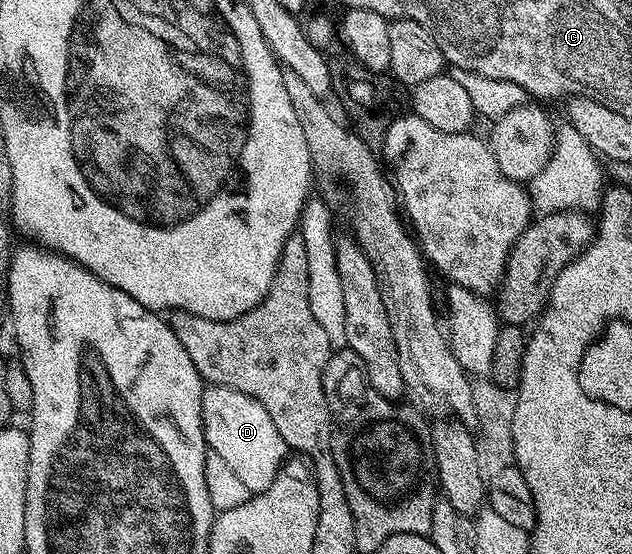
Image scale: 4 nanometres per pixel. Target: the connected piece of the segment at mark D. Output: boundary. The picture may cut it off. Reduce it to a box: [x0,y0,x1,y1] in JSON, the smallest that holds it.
[203,385,289,492]

